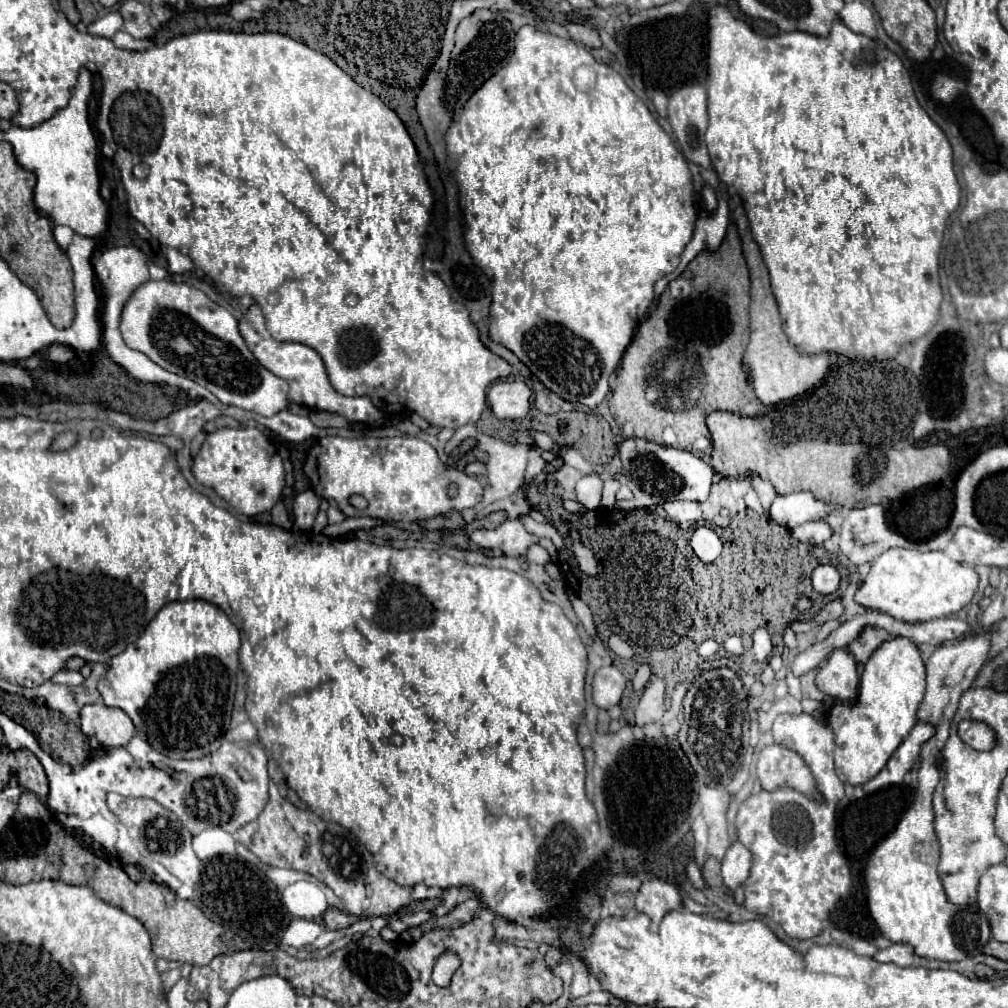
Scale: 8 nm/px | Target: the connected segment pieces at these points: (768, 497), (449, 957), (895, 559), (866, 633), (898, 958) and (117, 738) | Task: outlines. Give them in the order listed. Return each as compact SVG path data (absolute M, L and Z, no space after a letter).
M752 477L750 483L754 485L754 489L756 489L756 493L758 493L760 501L762 501L762 507L768 511L770 505L772 505L772 501L776 499L776 491L774 491L774 487L772 487L768 481L762 481L760 477Z
M444 951L436 963L434 963L434 969L432 969L432 981L436 985L448 985L454 971L460 967L460 959L454 951Z
M890 549L872 561L870 573L858 587L854 601L866 609L888 613L904 623L926 623L938 617L956 615L968 605L978 589L978 575L974 569L952 561L942 551L904 551Z
M864 629L860 633L860 637L848 645L848 649L854 653L858 663L866 663L870 659L870 655L888 639L892 639L892 637L884 629Z
M890 945L882 951L878 951L874 957L874 961L878 963L896 963L900 967L910 967L914 963L914 951L908 945Z
M102 703L82 707L80 729L86 737L96 739L104 747L122 747L136 733L132 719L122 709Z

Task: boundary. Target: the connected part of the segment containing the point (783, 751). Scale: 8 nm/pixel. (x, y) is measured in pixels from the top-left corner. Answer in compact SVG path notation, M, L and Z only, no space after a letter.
M770 745L760 751L758 781L766 791L790 787L814 801L822 801L822 795L816 787L810 767L804 763L804 759L798 753L782 745Z

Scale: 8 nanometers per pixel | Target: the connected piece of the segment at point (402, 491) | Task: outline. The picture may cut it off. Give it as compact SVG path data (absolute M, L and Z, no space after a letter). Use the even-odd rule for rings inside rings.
M322 437L308 453L306 475L312 481L314 493L324 499L334 499L346 517L354 515L380 515L380 519L394 521L418 521L444 515L452 509L462 511L482 501L482 485L476 477L458 469L448 469L438 459L434 447L416 437ZM448 483L458 485L458 495L448 499ZM352 493L364 495L368 507L364 511L354 509L348 499Z

